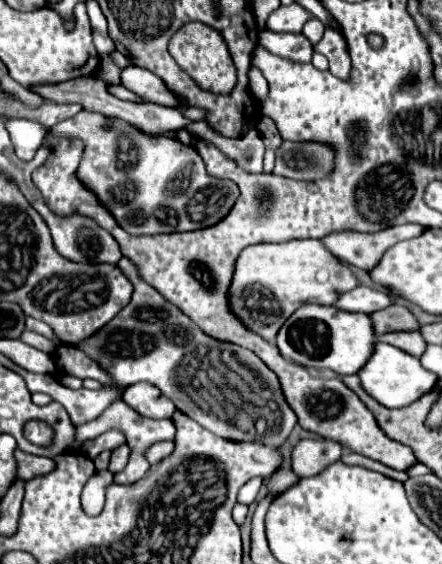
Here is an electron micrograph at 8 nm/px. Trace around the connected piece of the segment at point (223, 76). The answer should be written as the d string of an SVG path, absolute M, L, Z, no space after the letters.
M187 22L183 28L179 28L179 32L175 32L169 40L169 54L204 90L227 94L237 83L235 64L223 36L203 22Z

